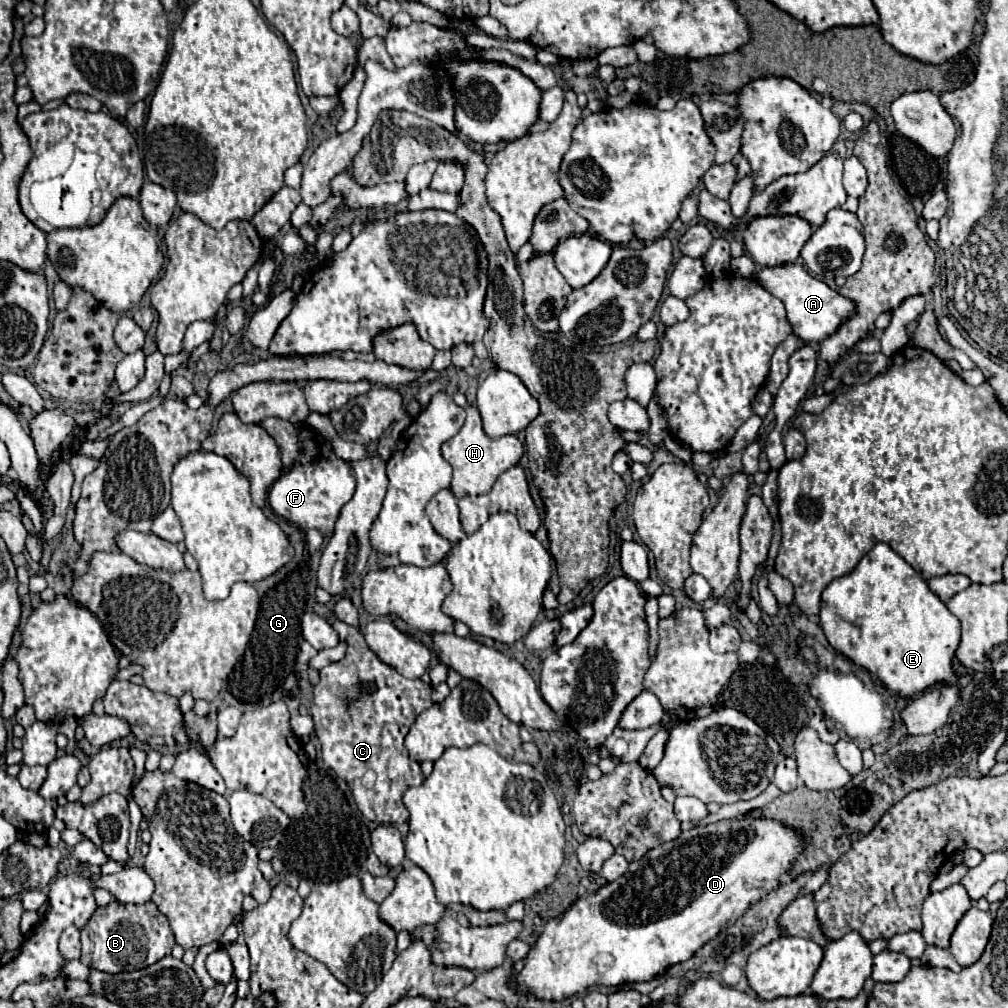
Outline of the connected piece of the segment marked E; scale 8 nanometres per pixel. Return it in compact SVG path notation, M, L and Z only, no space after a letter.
M878 542L850 572L836 580L832 580L824 592L820 602L820 626L838 652L848 656L854 664L864 666L868 672L876 674L888 690L900 696L914 696L936 682L960 684L960 678L952 672L954 650L960 642L960 622L946 608L946 604L928 588L926 580L888 544Z

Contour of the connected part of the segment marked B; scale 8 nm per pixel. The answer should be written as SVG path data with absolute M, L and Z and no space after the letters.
M112 902L106 908L98 908L82 930L82 964L108 972L132 972L152 966L168 956L174 948L174 936L164 914L152 902L146 904L120 904Z

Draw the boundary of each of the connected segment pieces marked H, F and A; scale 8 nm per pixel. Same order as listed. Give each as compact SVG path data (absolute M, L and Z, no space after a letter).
M466 406L466 414L468 414L468 418L466 418L464 426L460 428L460 432L442 444L442 456L450 462L450 466L454 470L450 488L456 498L478 496L478 494L490 492L496 478L510 466L518 464L518 460L524 454L524 446L514 434L490 438L482 428L482 418L480 418L480 412L476 406Z
M302 426L298 430L298 456L292 468L268 490L268 504L276 516L298 526L300 530L318 530L322 536L332 536L340 510L352 498L354 490L356 480L350 464L336 456L330 440L314 432L310 426Z
M782 264L776 268L766 266L756 274L756 280L772 296L784 302L792 332L804 342L820 342L828 338L850 316L850 300L840 296L836 290L828 288L822 280L810 276L802 264Z

